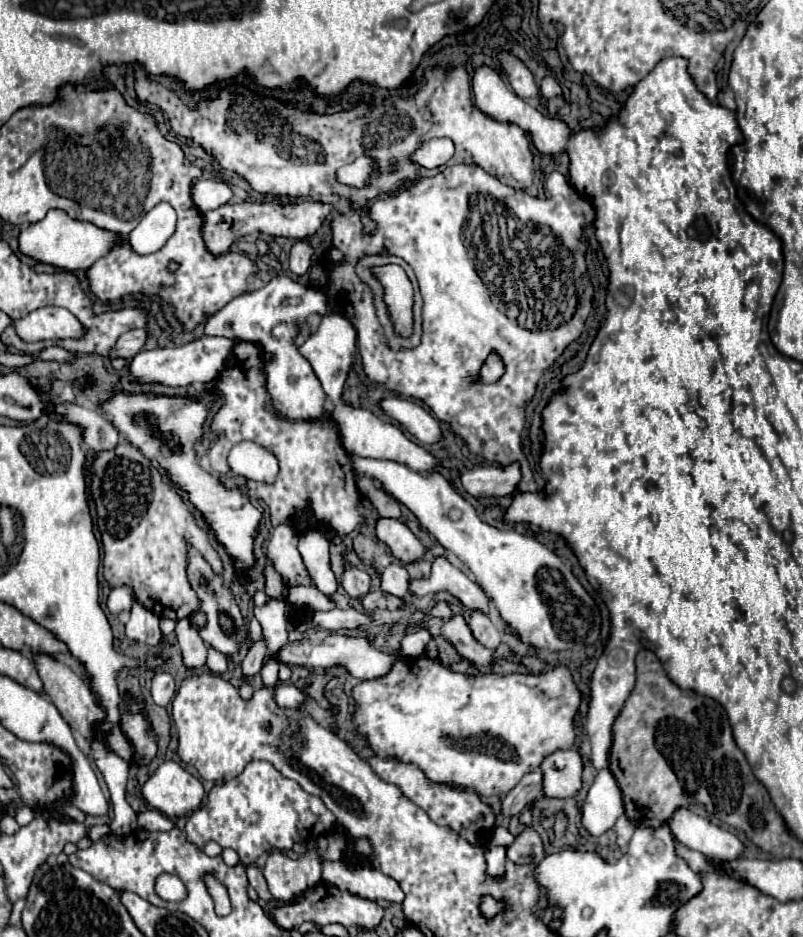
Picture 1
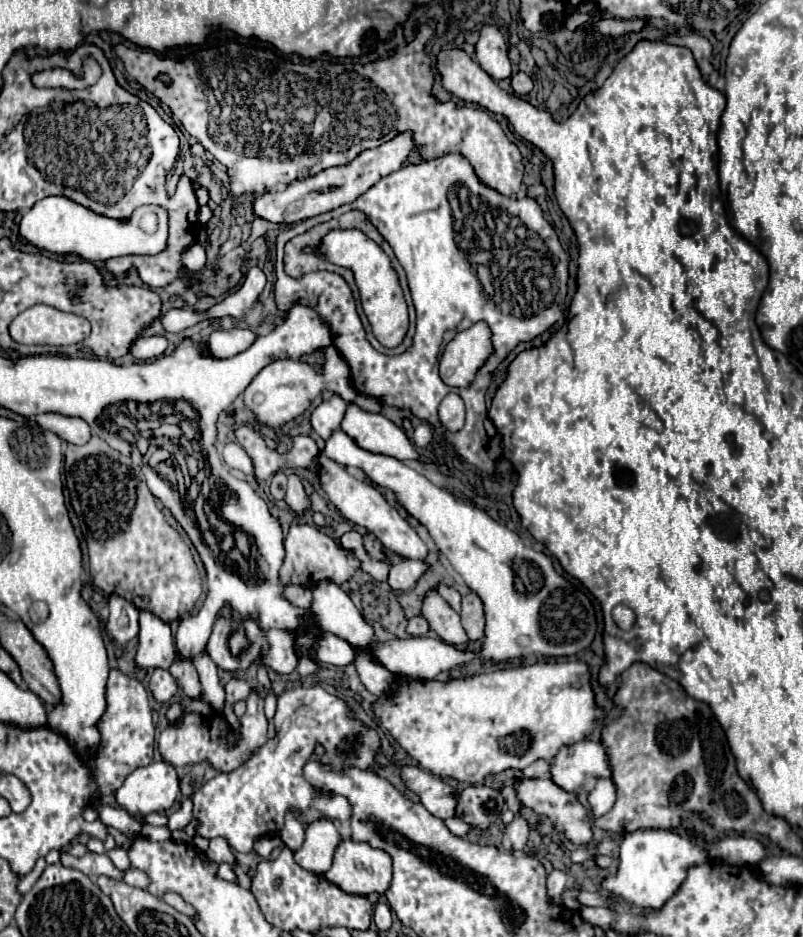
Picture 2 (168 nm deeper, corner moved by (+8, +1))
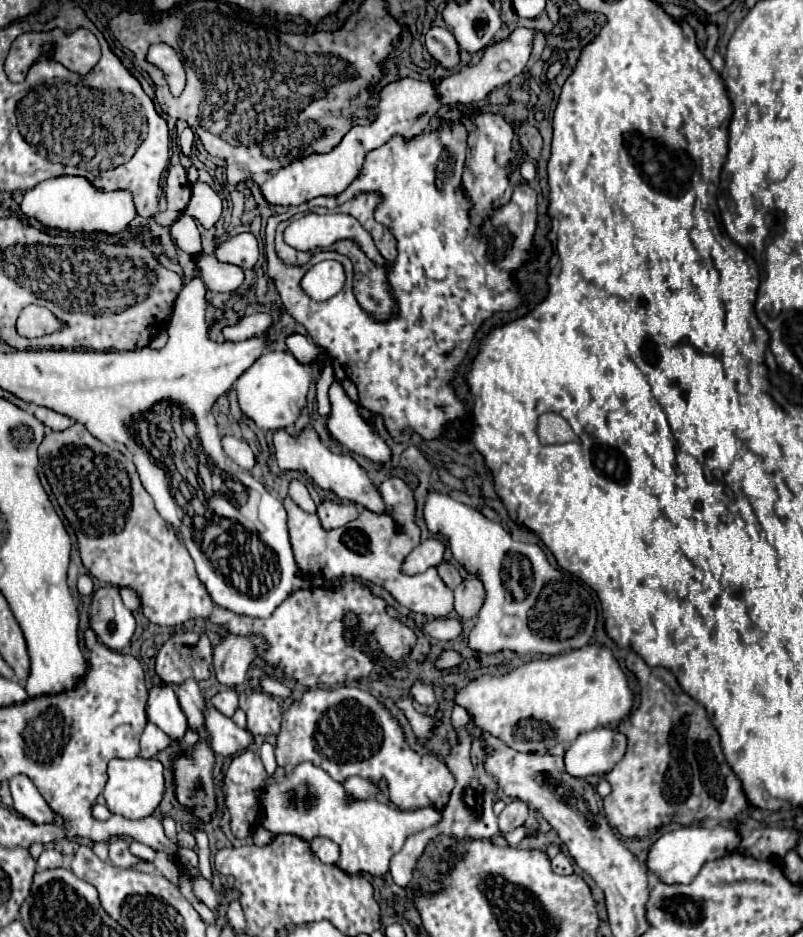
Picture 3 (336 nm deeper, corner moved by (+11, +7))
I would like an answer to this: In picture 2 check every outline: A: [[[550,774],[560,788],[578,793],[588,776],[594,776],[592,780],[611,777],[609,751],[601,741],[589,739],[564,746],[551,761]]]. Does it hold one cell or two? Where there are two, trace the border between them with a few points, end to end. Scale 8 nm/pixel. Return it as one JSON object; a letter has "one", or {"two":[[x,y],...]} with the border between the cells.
{"A":"one"}

